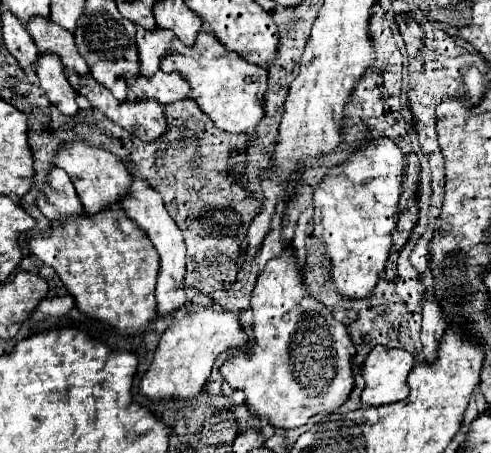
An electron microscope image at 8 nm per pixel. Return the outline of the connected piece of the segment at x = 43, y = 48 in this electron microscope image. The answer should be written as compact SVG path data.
M34 16L28 24L26 24L30 36L34 38L34 44L38 46L40 52L48 52L48 54L58 54L62 64L80 74L80 76L88 76L90 70L84 62L84 58L78 54L76 44L74 44L74 36L60 28L58 24L54 24L52 20L42 20L42 16Z

